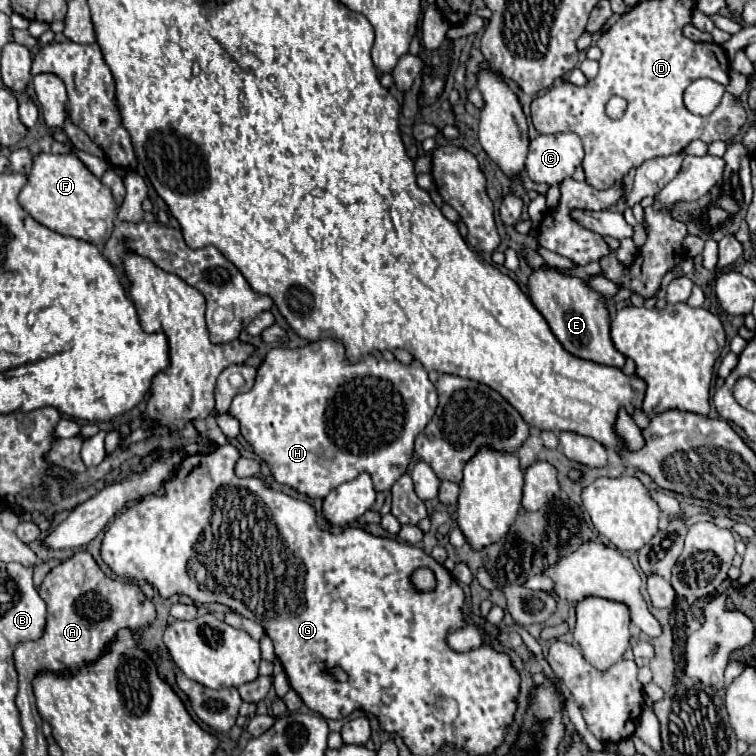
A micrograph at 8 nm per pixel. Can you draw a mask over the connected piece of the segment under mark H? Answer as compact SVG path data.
M328 337L328 339L320 339L320 341L314 341L314 343L308 343L306 347L300 347L300 349L274 347L274 349L266 355L264 365L258 369L256 383L254 383L252 391L248 391L248 393L238 393L238 395L232 399L232 405L230 405L228 413L230 413L234 419L240 421L240 433L242 433L242 437L252 445L254 453L270 467L272 477L276 479L276 483L288 485L288 487L296 489L298 493L302 493L302 495L306 495L306 497L310 497L310 499L324 499L324 497L326 497L332 489L336 489L340 483L352 481L352 479L358 477L360 473L368 473L368 475L372 477L372 483L374 483L376 493L390 491L392 485L406 473L408 463L412 461L412 453L414 453L414 439L416 439L416 435L428 425L428 421L432 419L436 407L438 407L436 389L434 389L434 385L430 383L428 373L426 373L426 369L420 365L418 359L412 359L410 365L404 365L404 363L400 363L400 361L386 361L386 359L382 359L382 357L366 355L366 357L362 357L360 361L350 363L350 361L346 359L346 355L342 353L340 341Z

